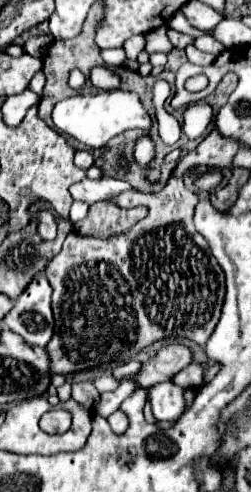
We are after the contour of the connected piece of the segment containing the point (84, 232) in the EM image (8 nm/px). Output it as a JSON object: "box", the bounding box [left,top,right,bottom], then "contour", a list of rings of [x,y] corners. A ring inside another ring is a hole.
{"box":[74,201,140,239],"contour":[[[110,201],[90,205],[88,215],[84,221],[74,223],[74,229],[79,235],[98,239],[110,239],[126,233],[136,221],[140,221],[140,209],[122,209]]]}

